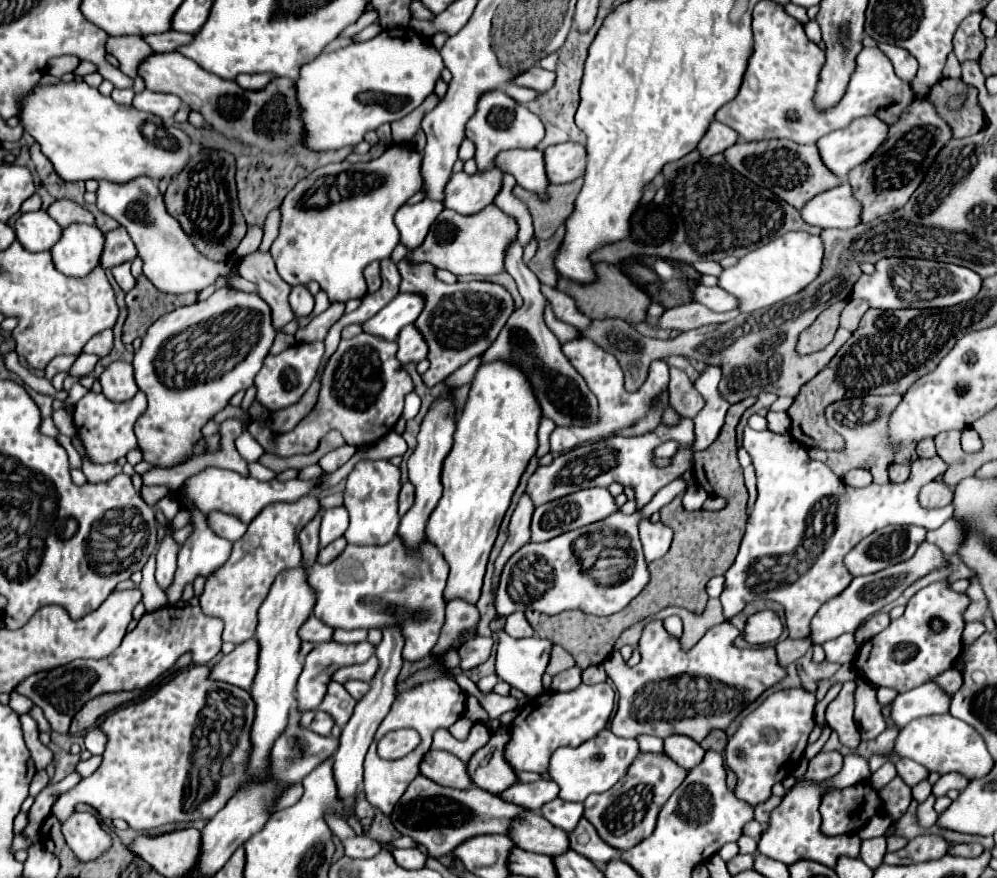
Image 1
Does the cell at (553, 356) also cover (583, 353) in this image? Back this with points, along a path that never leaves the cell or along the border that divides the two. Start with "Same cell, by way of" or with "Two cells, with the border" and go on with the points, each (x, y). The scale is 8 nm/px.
Two cells, with the border (598, 406), (595, 394), (592, 394), (581, 374), (571, 365), (569, 359), (565, 357), (561, 349), (562, 344)

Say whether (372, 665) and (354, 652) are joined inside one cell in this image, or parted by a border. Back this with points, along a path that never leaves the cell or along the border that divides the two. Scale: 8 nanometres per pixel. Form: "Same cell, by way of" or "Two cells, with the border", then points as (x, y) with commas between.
Two cells, with the border (332, 681), (331, 677), (338, 668), (346, 667), (347, 665), (366, 663), (374, 654), (376, 654)

